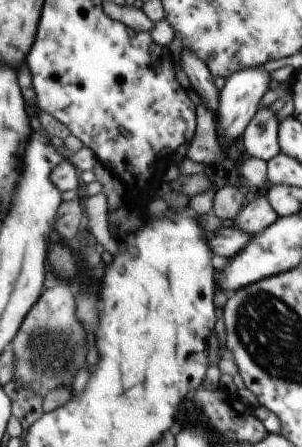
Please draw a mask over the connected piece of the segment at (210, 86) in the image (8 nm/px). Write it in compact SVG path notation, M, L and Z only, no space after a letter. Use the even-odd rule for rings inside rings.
M185 49L181 51L182 69L185 75L189 77L193 89L197 91L197 95L201 97L201 101L205 103L205 107L209 107L209 111L217 112L217 105L219 105L220 91L213 82L214 76L205 61L199 59L199 55L195 55L193 51Z

